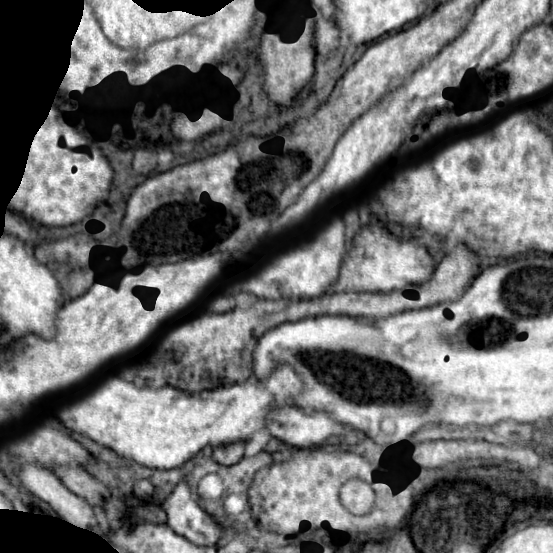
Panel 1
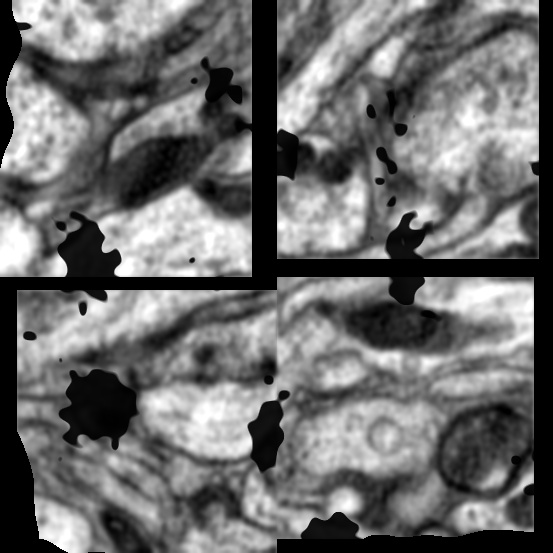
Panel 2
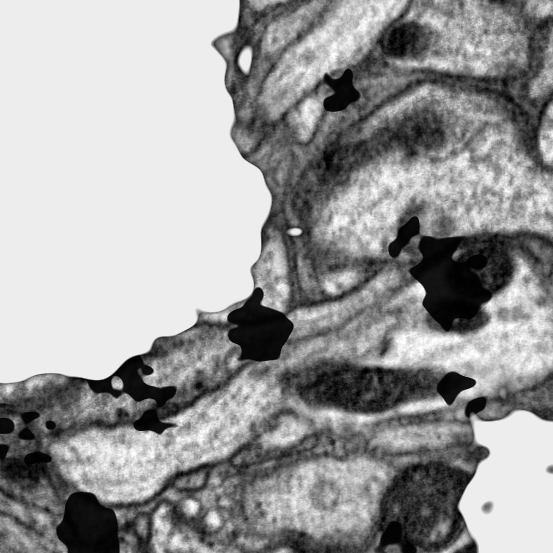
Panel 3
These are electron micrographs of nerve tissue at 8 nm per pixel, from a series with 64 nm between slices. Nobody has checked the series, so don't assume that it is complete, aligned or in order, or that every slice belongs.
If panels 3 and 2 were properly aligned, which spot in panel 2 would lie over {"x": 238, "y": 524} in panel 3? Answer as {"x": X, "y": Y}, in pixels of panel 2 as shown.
{"x": 297, "y": 460}

